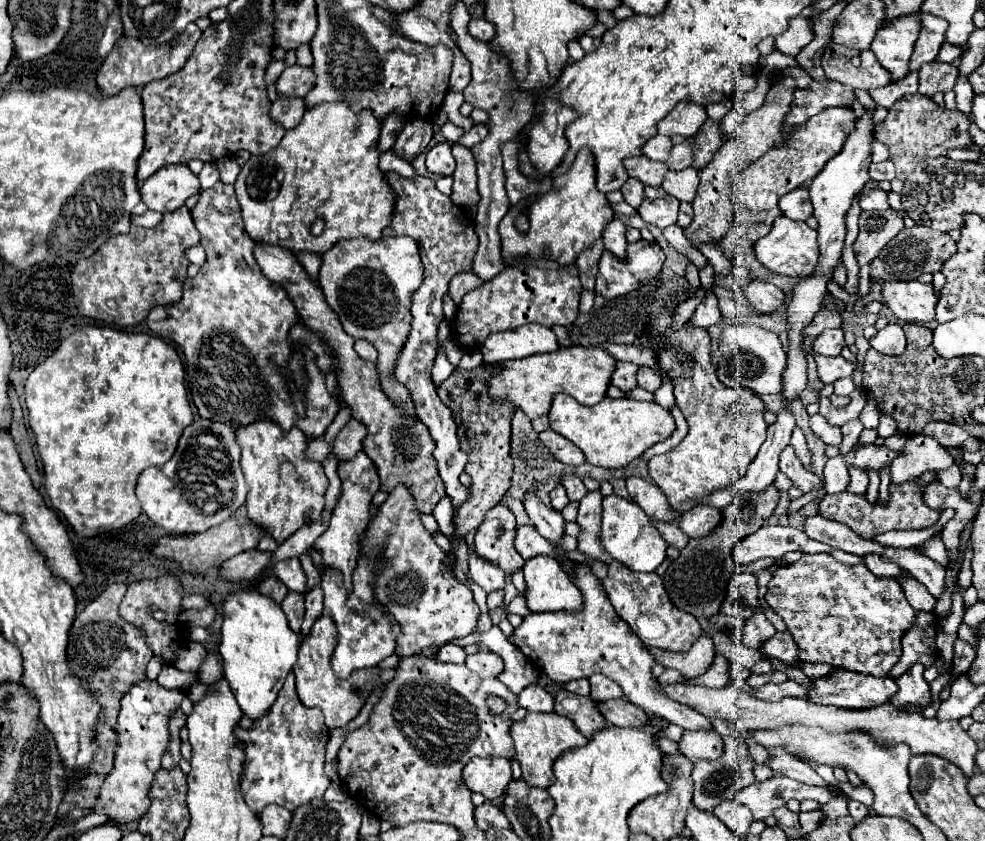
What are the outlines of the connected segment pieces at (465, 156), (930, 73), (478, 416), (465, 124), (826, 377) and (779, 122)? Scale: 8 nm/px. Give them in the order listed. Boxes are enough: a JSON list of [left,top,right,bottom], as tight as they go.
[[451,144,479,206],[919,62,959,98],[437,362,515,540],[442,90,475,133],[811,352,855,384],[683,86,797,248]]

